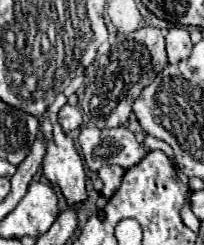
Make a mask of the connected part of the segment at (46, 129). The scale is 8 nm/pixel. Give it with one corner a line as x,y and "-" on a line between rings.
60,93
40,121
40,135
46,141
46,155
44,155
44,161
42,161
42,171
54,185
60,187
60,191
64,193
64,197
68,199
70,205
78,205
86,199
86,173
84,173
82,157
74,147
74,141
62,131
62,127
58,123
58,111
64,105
66,105
66,95

